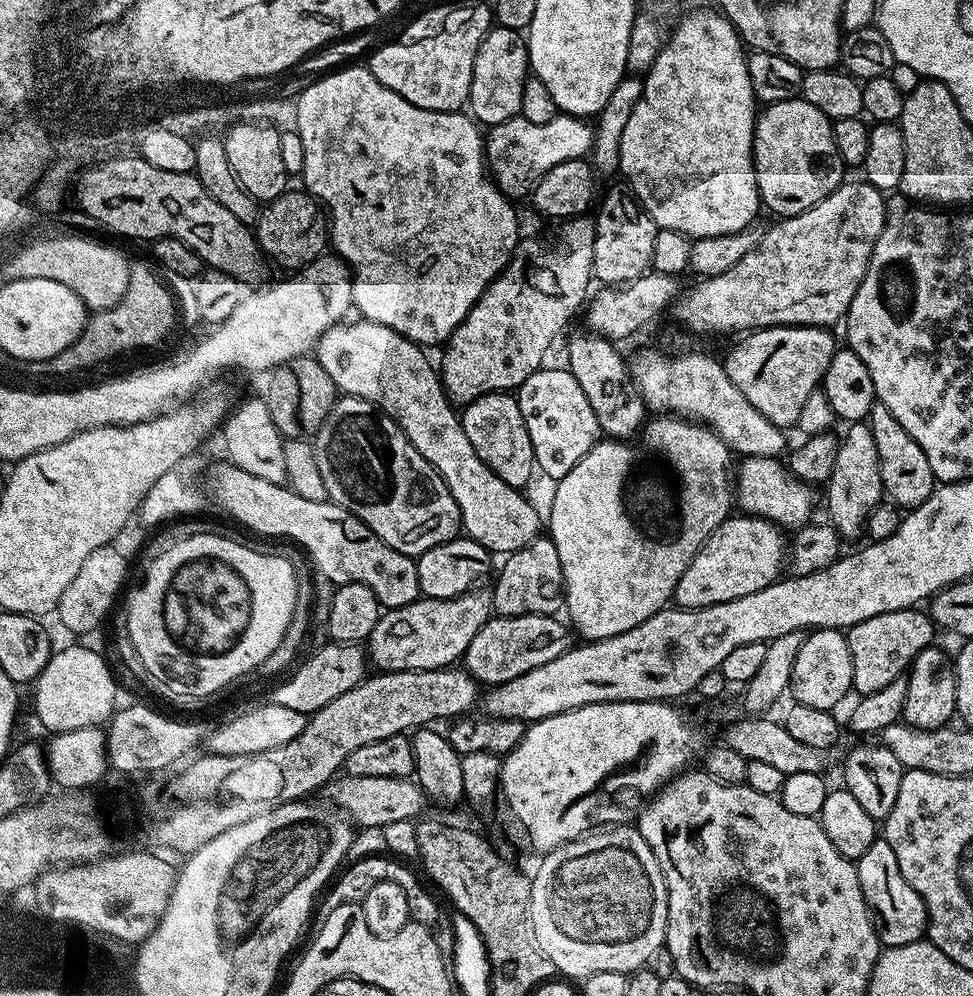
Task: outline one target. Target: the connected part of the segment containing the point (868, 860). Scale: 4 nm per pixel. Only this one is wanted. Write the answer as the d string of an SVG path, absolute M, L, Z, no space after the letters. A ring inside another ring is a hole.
M877 838L855 861L856 873L862 886L864 901L872 914L872 925L884 948L906 946L910 942L921 939L928 927L928 911L920 895L902 878L902 870L898 870L898 858L894 858L894 850L883 838Z

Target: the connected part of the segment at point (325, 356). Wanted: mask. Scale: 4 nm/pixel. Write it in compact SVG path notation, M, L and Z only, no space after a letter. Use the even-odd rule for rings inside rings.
M357 319L357 324L341 322L326 330L314 349L314 355L320 361L322 370L334 378L337 389L343 395L357 396L370 402L380 411L385 412L396 425L404 431L406 438L438 470L438 474L446 482L450 494L454 494L454 502L458 502L460 522L467 539L478 542L489 553L507 554L516 552L526 546L542 532L542 516L536 513L536 508L524 497L525 493L514 486L506 486L482 458L470 446L470 438L466 438L466 430L462 430L460 417L448 395L444 393L444 386L440 382L437 369L428 361L428 356L421 345L413 340L407 340L402 334L390 330L390 326L375 324L373 320Z

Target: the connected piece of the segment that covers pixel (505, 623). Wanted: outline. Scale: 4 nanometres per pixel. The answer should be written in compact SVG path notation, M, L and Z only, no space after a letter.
M498 616L492 619L474 634L474 642L464 651L463 667L477 682L484 686L495 686L510 682L510 678L518 678L518 674L526 674L526 670L534 670L534 666L546 666L558 658L567 648L573 647L574 632L563 619L556 616Z

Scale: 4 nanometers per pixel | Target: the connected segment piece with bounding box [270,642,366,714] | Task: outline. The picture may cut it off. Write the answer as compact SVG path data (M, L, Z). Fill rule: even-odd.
M328 642L325 645L325 648L318 649L300 669L297 667L291 675L284 678L289 678L289 680L281 679L279 681L281 684L273 690L272 696L270 696L271 703L278 706L290 706L290 710L311 714L322 706L326 706L326 702L334 702L334 698L338 698L338 694L346 694L346 690L358 686L360 681L365 679L366 652L359 643Z

